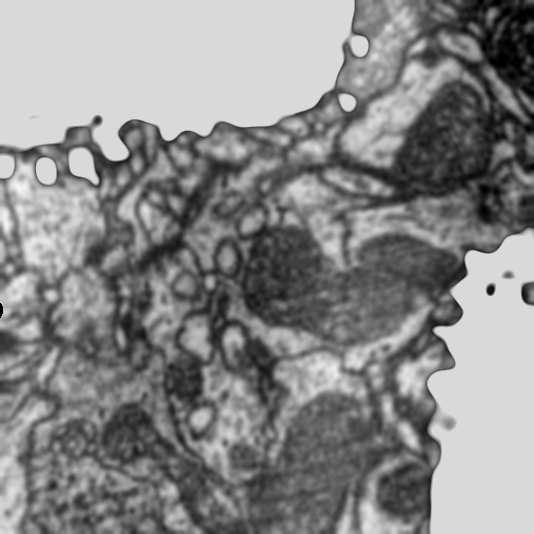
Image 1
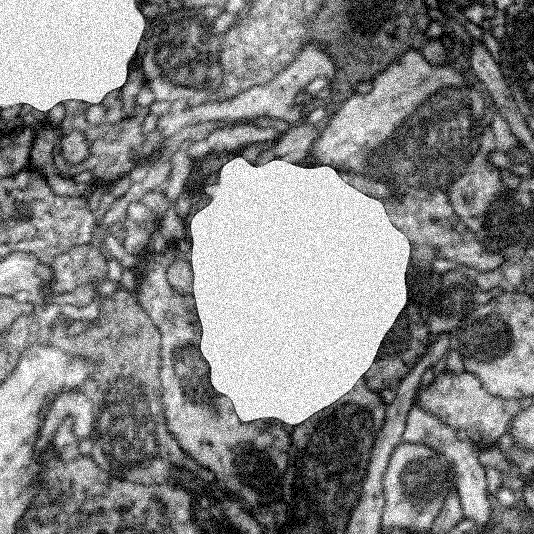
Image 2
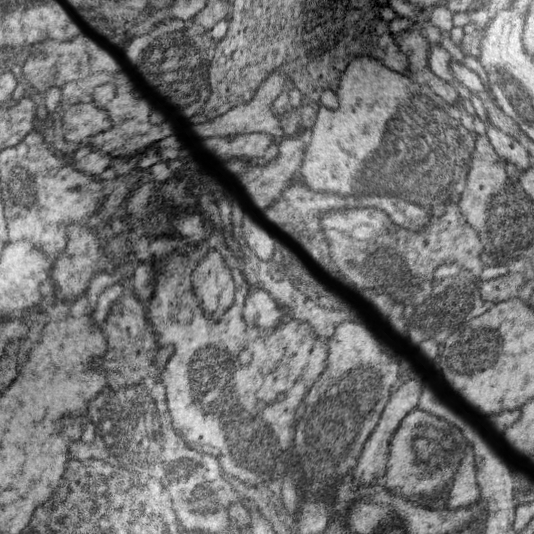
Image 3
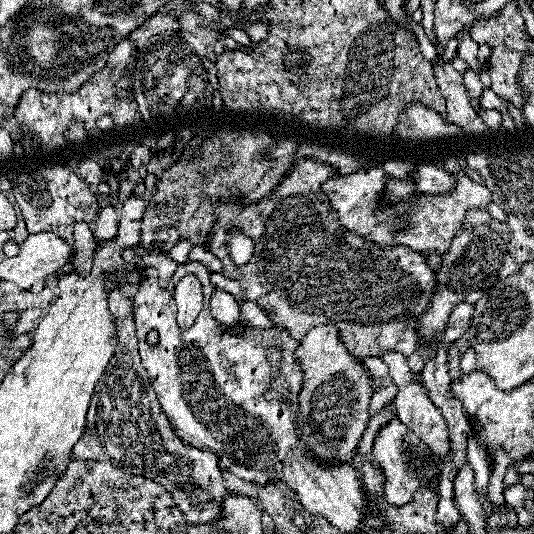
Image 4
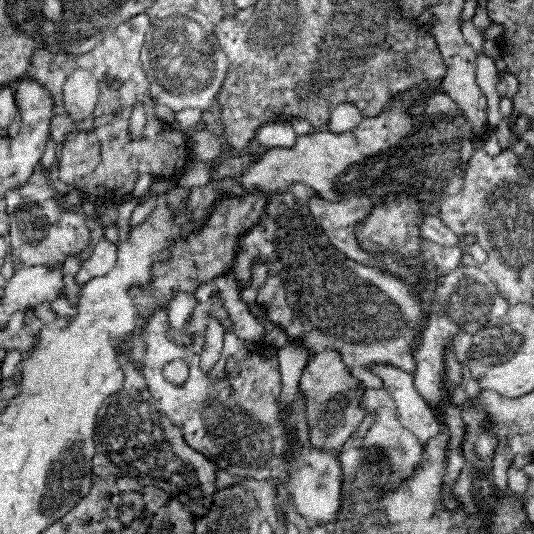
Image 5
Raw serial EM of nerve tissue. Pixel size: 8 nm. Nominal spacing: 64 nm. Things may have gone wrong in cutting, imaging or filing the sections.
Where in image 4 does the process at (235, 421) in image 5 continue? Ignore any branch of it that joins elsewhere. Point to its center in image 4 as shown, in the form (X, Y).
(214, 389)

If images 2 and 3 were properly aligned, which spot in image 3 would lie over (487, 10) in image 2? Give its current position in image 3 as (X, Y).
(457, 13)

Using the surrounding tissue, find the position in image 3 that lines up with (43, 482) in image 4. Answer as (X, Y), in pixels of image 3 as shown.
(53, 481)

